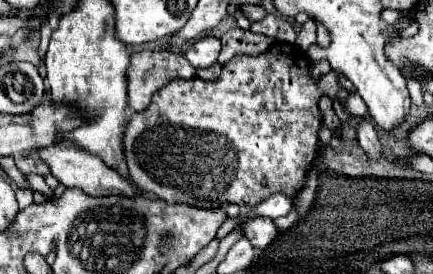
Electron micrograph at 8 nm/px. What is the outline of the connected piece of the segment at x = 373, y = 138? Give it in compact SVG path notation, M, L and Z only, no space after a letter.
M368 120L360 122L358 128L356 128L356 134L358 134L358 142L360 142L362 150L366 152L368 160L374 162L374 154L384 154L382 144L380 144L380 138L378 138L376 128L372 126L372 122L368 122Z

